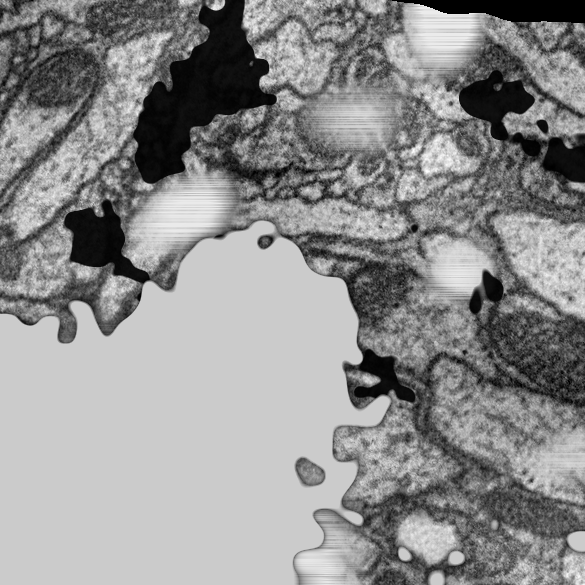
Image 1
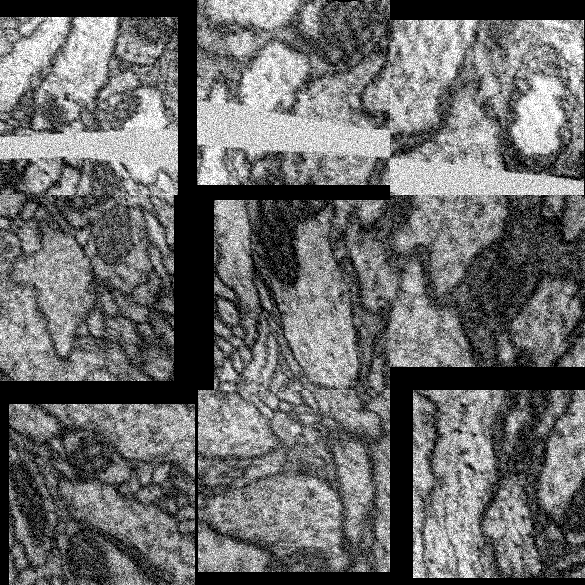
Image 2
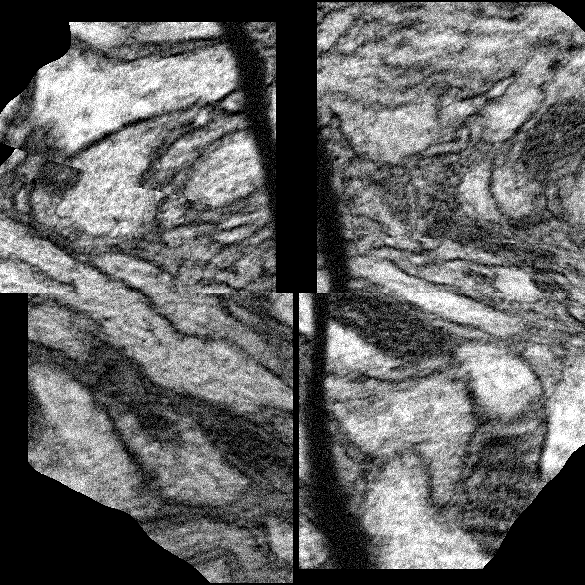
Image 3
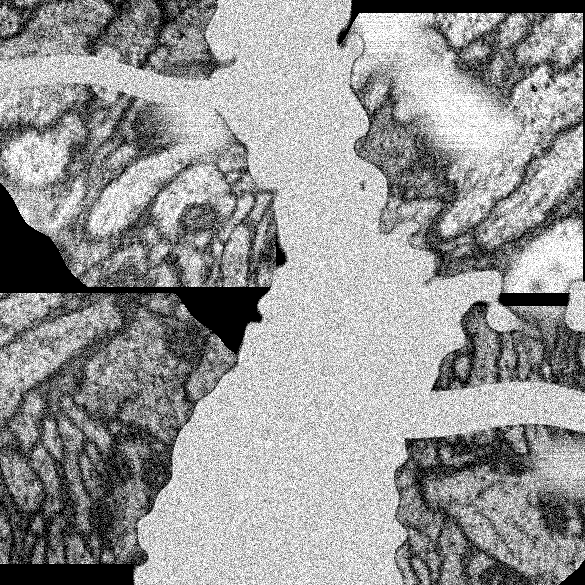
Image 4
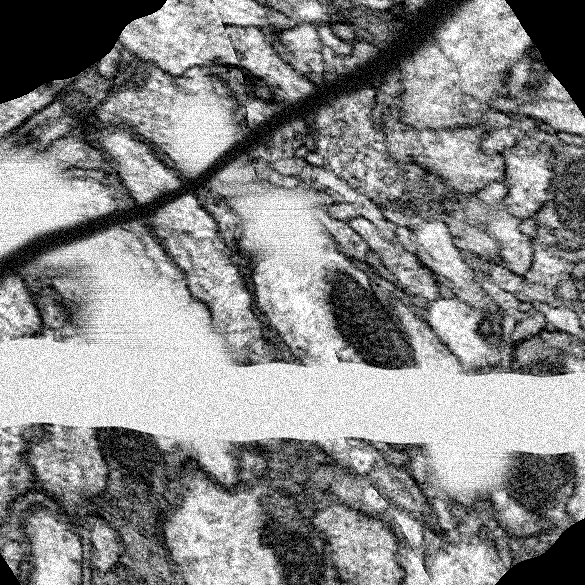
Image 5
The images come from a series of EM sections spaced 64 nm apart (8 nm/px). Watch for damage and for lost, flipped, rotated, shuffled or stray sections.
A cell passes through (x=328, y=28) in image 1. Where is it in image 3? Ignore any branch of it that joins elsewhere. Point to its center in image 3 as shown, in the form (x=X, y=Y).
(x=454, y=113)

